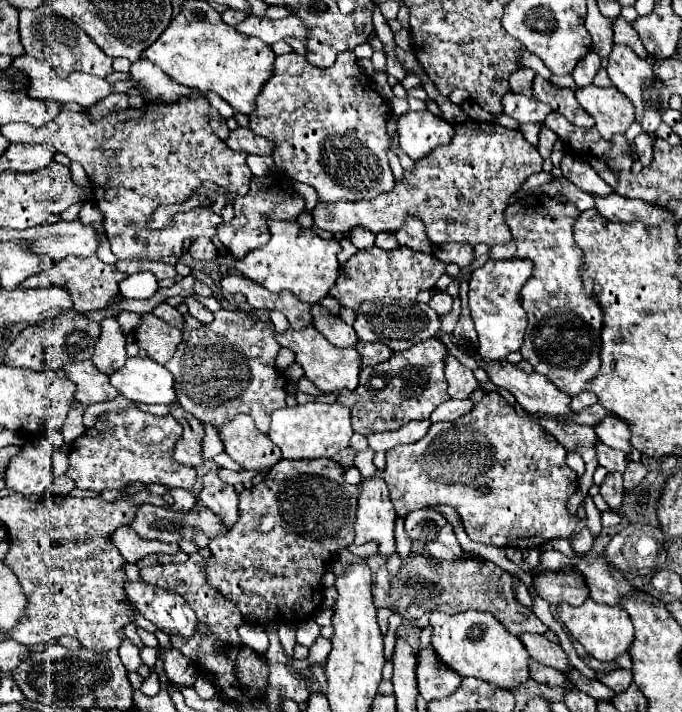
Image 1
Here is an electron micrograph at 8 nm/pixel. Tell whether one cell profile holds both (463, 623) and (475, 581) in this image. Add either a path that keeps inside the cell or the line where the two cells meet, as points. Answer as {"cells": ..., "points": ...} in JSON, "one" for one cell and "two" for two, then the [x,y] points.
{"cells":"two","points":[[431,613],[433,611],[440,611],[449,615],[456,615],[468,610],[484,611],[497,618],[497,621],[510,634],[518,637]]}

